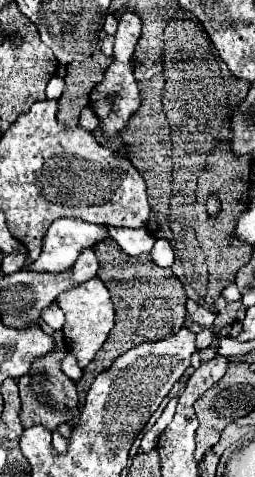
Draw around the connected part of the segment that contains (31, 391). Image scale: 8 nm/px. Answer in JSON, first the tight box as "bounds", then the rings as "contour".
{"bounds":[19,346,79,430],"contour":[[[55,346],[55,352],[37,358],[31,364],[31,370],[19,378],[19,394],[21,394],[21,424],[25,428],[41,424],[49,430],[55,430],[59,424],[73,420],[79,414],[79,398],[77,388],[71,378],[67,378],[61,370],[63,354],[67,354],[67,348]]]}

